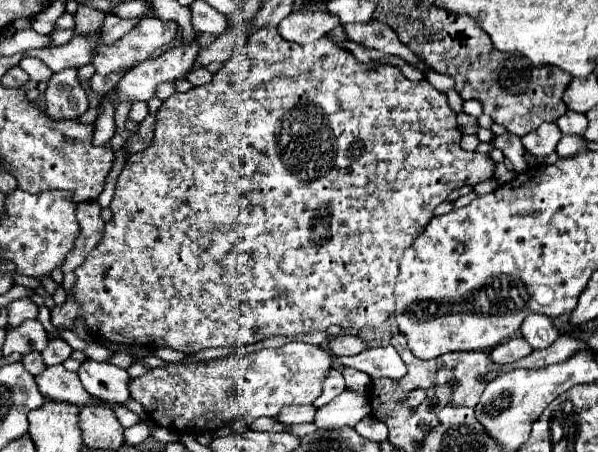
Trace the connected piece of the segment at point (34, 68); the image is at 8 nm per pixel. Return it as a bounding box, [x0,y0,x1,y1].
[19,56,53,82]

